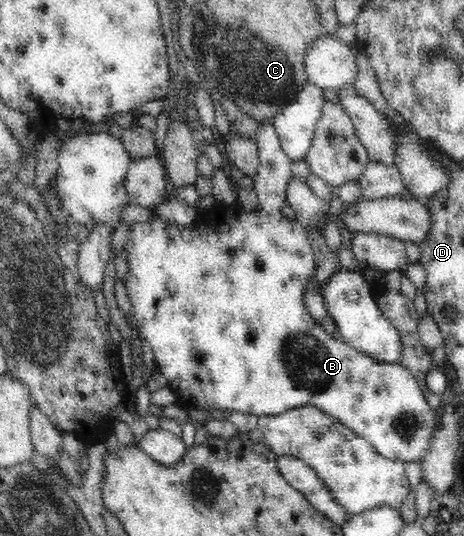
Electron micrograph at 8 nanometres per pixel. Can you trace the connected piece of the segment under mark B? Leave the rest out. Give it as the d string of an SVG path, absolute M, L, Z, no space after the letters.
M261 124L257 129L254 140L260 148L260 167L258 167L258 173L253 177L254 190L260 202L260 211L256 211L256 213L244 212L244 215L240 215L238 221L234 223L236 229L228 229L228 207L226 207L226 213L220 211L220 215L216 215L216 211L212 213L212 206L209 207L208 213L204 213L204 217L193 227L166 222L164 219L158 218L156 214L144 223L131 225L130 233L128 233L128 238L123 246L126 253L128 253L129 265L123 281L126 284L127 297L130 298L132 311L136 319L135 332L137 337L142 337L150 343L155 355L155 365L166 377L169 388L177 395L177 401L187 408L222 409L222 411L260 417L277 416L289 409L312 404L315 408L330 416L330 419L338 421L348 430L370 442L374 451L382 457L403 462L418 462L422 455L427 454L433 434L437 431L439 412L430 408L410 370L400 364L382 363L360 353L357 349L342 341L338 335L332 336L330 333L326 333L324 327L310 315L303 297L306 285L315 275L314 252L306 233L302 230L302 226L298 225L294 219L288 219L282 213L282 206L288 201L287 192L290 181L293 180L292 168L295 167L295 164L284 154L277 130L272 124Z

